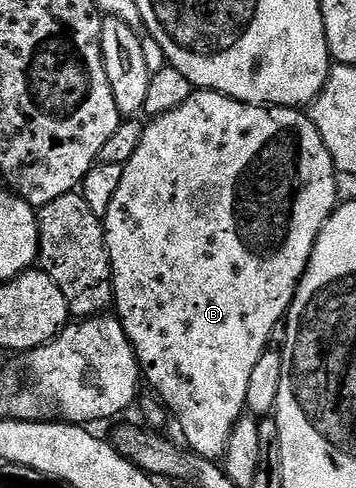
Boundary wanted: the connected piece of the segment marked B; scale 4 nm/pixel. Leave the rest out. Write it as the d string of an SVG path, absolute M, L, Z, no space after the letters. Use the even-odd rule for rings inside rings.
M196 89L181 108L152 117L144 125L141 145L122 168L121 185L117 187L113 204L109 204L109 212L103 218L107 251L111 257L111 282L115 286L114 313L129 336L146 385L148 382L159 393L158 401L170 417L171 414L175 417L186 449L202 458L222 459L227 453L233 428L244 417L247 408L245 392L249 392L253 367L257 360L261 360L261 352L272 345L271 333L278 326L280 329L286 319L287 309L295 299L295 290L309 264L317 236L340 201L335 165L329 156L329 148L325 148L317 128L306 113L285 106L251 106L216 90Z

